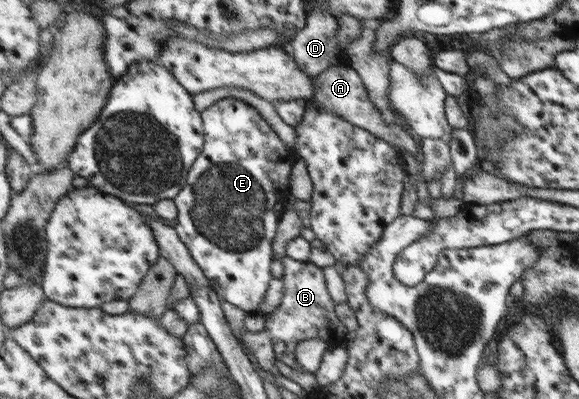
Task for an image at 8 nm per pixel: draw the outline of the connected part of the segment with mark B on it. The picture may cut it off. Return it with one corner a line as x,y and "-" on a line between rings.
287,256
281,259
281,263
284,267
283,297
269,317
265,317
264,329
271,335
275,358
295,371
302,372
301,364
296,359
296,348
301,341
319,339
332,346
340,346
342,342
353,339
354,334
337,318
335,303
327,289
321,267
310,260
295,261

